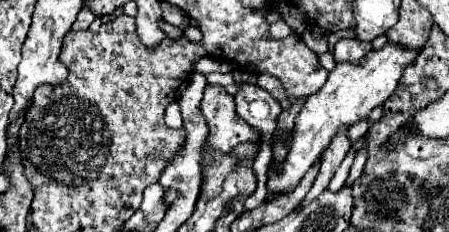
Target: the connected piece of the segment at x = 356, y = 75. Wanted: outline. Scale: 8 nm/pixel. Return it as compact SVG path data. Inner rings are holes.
M388 42L380 50L370 50L360 62L336 64L336 68L328 74L324 86L316 94L308 96L304 108L300 110L286 162L282 164L282 170L276 168L268 176L268 196L280 194L282 190L292 190L308 172L308 168L322 156L322 152L340 128L350 128L358 120L368 118L368 112L372 108L382 106L396 90L404 68L412 64L418 54L418 50Z

